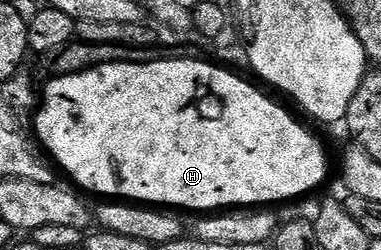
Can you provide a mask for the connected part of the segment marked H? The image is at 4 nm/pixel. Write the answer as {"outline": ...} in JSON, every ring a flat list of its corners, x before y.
{"outline":[[203,59,189,61,157,61,156,63,106,63,100,67,90,67,88,71,78,71,72,75,57,75,47,88,42,88,41,102,33,115,35,131,43,142,43,147,59,162,58,170,68,175,76,188,96,191,103,197,118,197,123,201,134,201,139,205,162,205,167,209,188,207,199,213,215,213,220,209,255,209,260,205,275,205,298,195,315,191,327,179,327,155,323,147,282,107,267,95,262,95,251,83,246,83,239,75,214,67]]}

